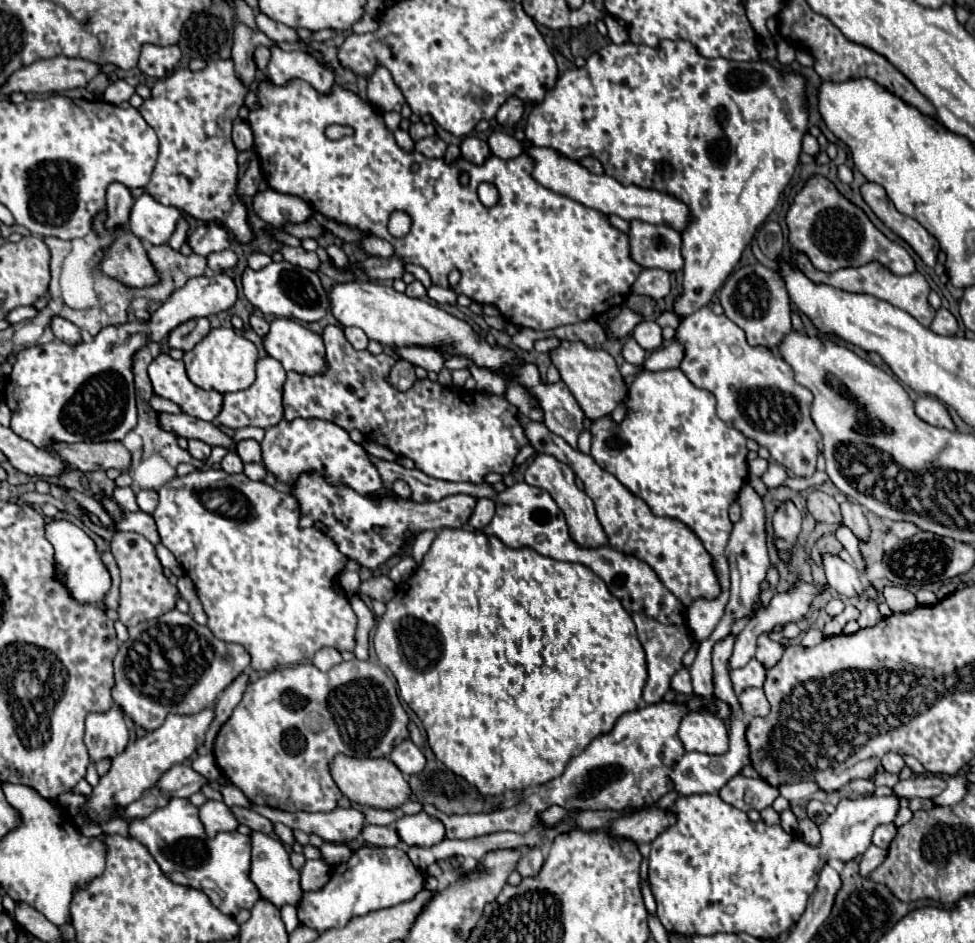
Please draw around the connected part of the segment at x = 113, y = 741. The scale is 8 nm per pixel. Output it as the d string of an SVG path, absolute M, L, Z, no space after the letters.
M113 705L105 713L89 713L85 717L85 745L93 761L101 761L103 757L113 759L125 749L127 741L129 731L119 705Z

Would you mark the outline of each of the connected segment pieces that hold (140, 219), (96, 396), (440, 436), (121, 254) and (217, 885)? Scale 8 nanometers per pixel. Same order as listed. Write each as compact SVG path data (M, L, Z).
M143 193L139 199L135 199L131 217L129 217L129 229L139 237L149 241L151 245L165 245L169 237L173 235L177 221L183 215L175 207L165 207L161 203L155 203L151 195Z
M227 273L201 275L173 291L147 321L109 325L89 343L81 341L71 345L55 339L51 343L19 351L3 391L5 403L13 413L11 429L19 437L43 449L47 449L53 441L121 441L125 433L137 425L133 387L135 353L147 343L161 341L181 323L227 311L233 307L235 299L237 287Z
M327 325L323 329L323 343L325 343L325 363L327 369L323 375L303 375L297 371L287 373L287 381L283 385L283 419L323 419L331 421L345 431L359 429L367 441L375 441L387 449L391 449L395 455L409 457L419 471L423 471L429 477L445 479L445 481L469 481L469 483L481 483L487 473L499 473L507 475L515 467L515 457L521 447L525 447L529 441L515 417L517 409L501 395L485 395L479 391L467 391L459 389L447 389L441 387L437 381L429 379L417 379L415 389L409 391L397 391L387 379L389 371L395 365L395 359L387 353L373 355L367 349L357 351L347 341L343 327L339 325Z
M101 209L95 219L93 219L93 231L99 235L99 237L111 237L111 243L109 247L105 247L103 251L103 261L101 261L101 271L107 275L107 277L113 277L117 279L119 283L127 285L127 287L151 287L151 285L157 285L161 281L159 277L159 271L155 269L155 265L151 263L151 259L147 257L147 251L145 247L141 245L141 241L127 229L127 227L117 227L117 229L107 229L105 227L105 219L107 219L107 209Z
M175 797L175 799L169 799L169 803L165 807L155 809L149 817L129 819L129 835L133 839L141 841L149 849L149 853L159 863L161 871L171 881L203 891L205 895L209 895L211 903L225 915L235 917L241 909L251 909L257 903L259 891L249 877L249 871L251 871L251 839L249 839L249 835L241 835L239 831L227 831L227 833L221 831L215 837L207 837L205 825L197 815L197 807L189 799Z

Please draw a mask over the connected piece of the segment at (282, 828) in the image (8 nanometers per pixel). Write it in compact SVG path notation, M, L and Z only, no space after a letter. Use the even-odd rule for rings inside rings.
M275 823L275 825L273 825L273 831L275 831L275 835L277 835L285 845L293 845L295 837L293 837L293 831L291 831L287 825L283 825L283 823Z

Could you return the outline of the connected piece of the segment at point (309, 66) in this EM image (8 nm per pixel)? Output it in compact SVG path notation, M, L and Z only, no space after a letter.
M277 45L269 47L271 61L267 65L267 77L275 85L283 85L289 79L303 79L321 93L333 87L333 71L321 63L311 51L283 51Z

